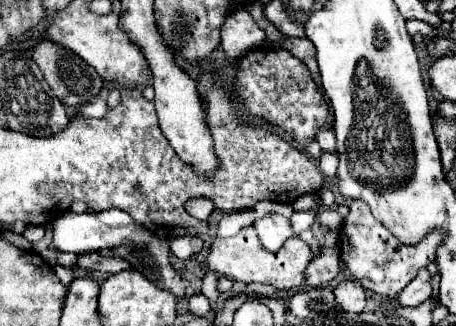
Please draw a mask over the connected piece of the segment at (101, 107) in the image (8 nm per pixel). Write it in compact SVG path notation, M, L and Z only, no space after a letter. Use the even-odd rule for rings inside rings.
M105 86L101 90L101 94L97 96L97 100L83 104L83 108L79 108L79 114L83 114L83 116L103 116L107 112L107 96L109 96L109 88Z

